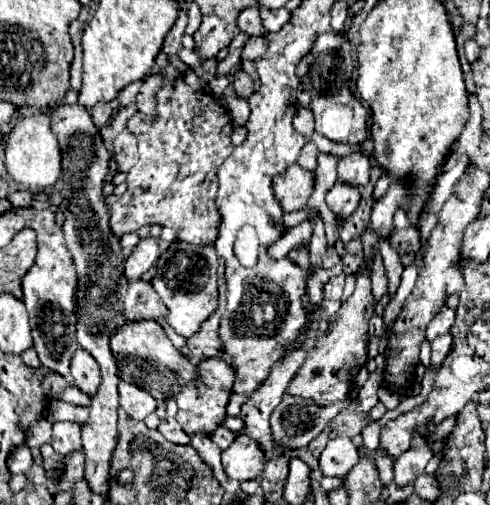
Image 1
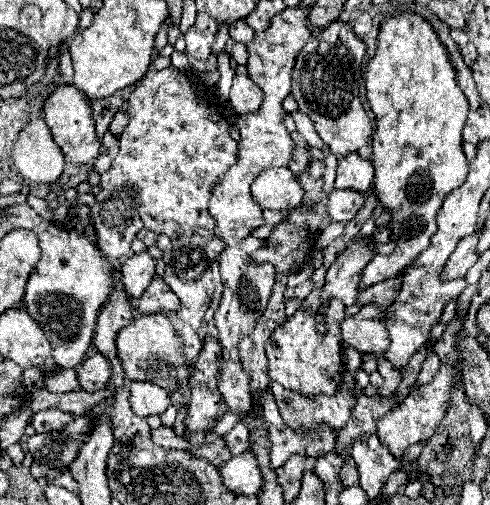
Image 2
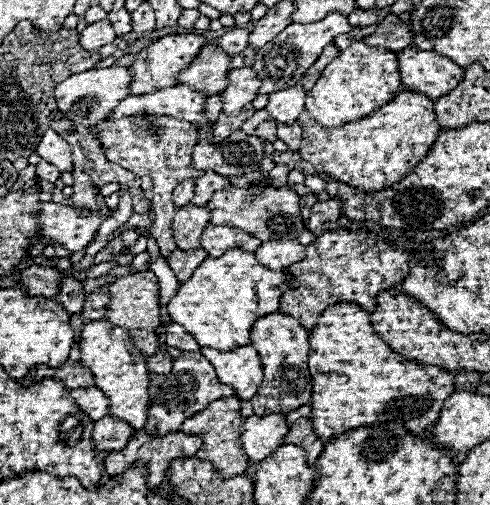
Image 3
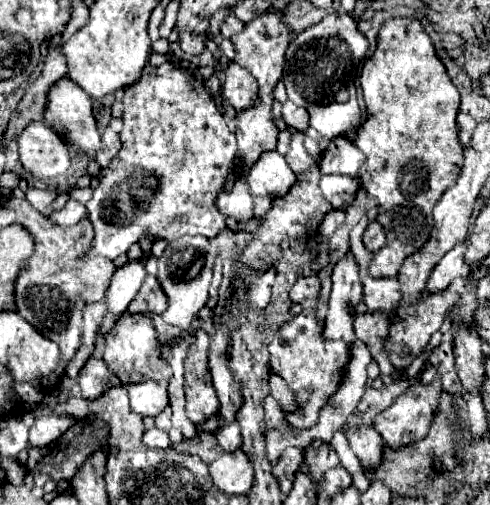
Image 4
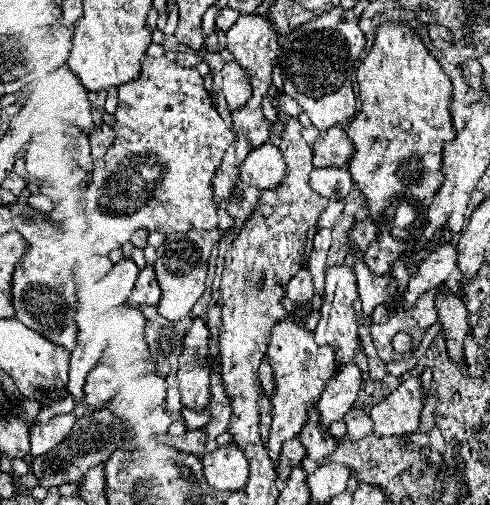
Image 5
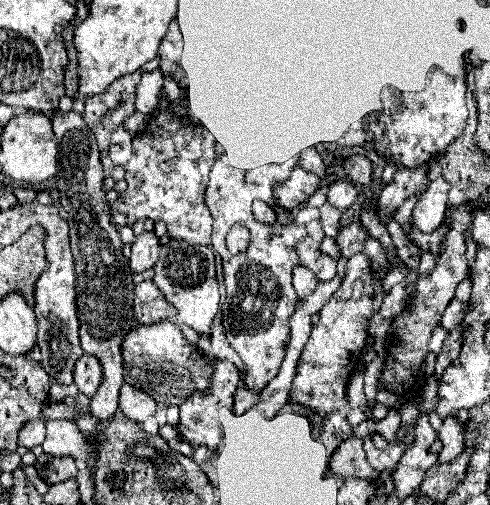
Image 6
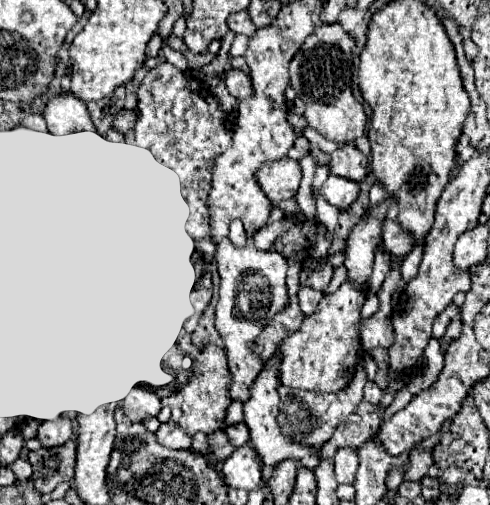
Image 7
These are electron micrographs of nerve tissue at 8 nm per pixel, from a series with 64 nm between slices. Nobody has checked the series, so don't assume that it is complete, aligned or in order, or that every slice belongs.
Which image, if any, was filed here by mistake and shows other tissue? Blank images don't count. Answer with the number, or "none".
3

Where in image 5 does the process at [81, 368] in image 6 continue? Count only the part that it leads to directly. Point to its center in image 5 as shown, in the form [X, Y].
[102, 383]

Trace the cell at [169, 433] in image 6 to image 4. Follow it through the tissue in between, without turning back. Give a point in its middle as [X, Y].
[154, 438]

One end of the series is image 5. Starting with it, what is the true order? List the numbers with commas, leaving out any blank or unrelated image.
5, 4, 2, 7, 1, 6

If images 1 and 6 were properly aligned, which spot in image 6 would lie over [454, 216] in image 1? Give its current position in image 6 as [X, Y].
[455, 215]

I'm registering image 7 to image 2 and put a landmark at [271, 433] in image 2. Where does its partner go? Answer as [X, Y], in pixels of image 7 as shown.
[267, 430]

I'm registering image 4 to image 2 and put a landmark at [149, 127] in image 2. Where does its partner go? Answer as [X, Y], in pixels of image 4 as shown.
[152, 125]

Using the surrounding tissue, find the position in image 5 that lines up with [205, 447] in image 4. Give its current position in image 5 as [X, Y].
[202, 441]

